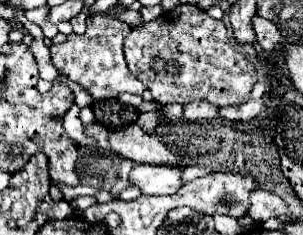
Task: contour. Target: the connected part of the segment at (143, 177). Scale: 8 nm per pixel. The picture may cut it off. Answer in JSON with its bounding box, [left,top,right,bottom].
[129,165,183,195]

